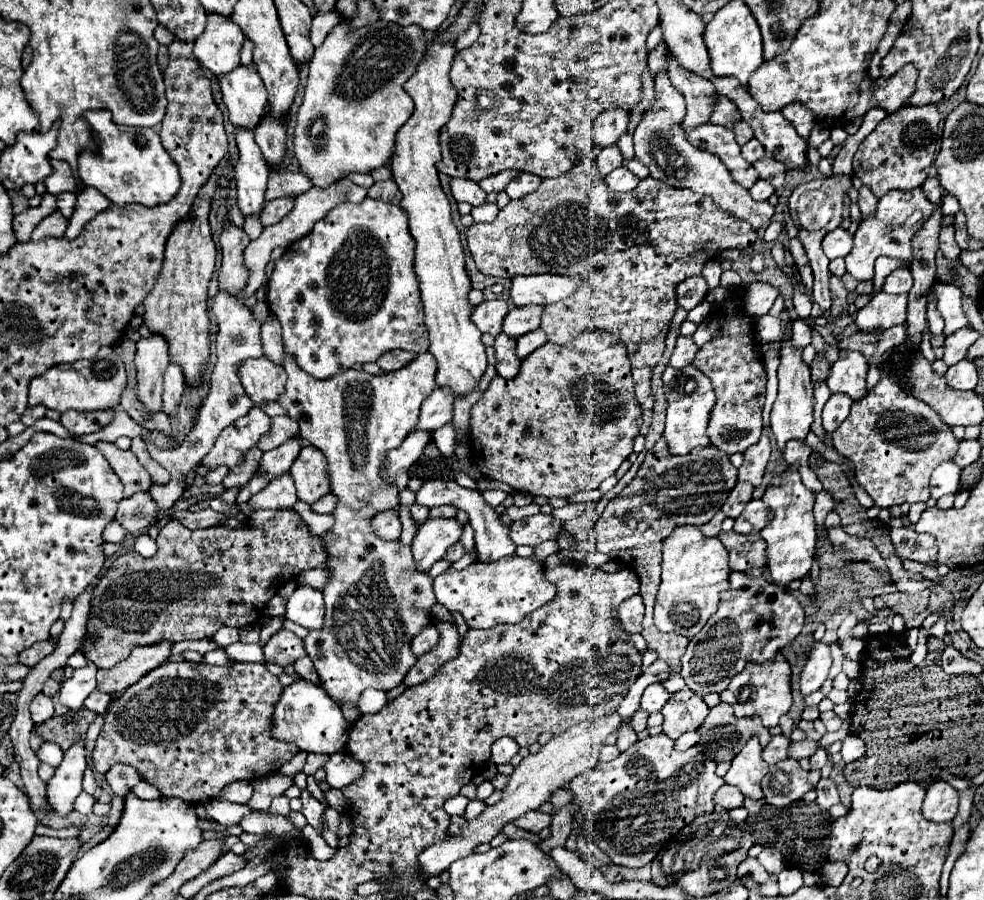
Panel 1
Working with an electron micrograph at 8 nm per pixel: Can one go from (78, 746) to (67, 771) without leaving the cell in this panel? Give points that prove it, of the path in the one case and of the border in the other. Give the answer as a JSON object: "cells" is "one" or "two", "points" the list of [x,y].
{"cells":"one","points":[[78,759]]}

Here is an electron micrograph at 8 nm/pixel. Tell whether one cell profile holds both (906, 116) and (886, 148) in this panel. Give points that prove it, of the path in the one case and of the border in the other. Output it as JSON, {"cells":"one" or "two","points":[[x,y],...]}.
{"cells":"one","points":[[888,145]]}

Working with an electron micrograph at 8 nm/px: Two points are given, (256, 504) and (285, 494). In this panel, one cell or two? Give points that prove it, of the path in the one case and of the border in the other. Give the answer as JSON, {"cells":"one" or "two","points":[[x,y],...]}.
{"cells":"one","points":[[271,500]]}

